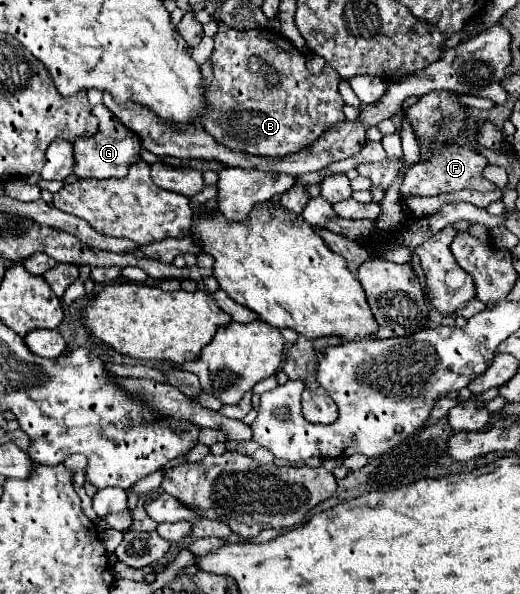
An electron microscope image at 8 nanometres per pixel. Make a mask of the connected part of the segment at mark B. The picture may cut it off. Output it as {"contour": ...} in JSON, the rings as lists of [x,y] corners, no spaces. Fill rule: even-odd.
{"contour":[[[222,22],[218,26],[220,30],[214,36],[216,44],[212,52],[214,80],[206,92],[208,102],[206,102],[206,112],[202,114],[202,126],[220,144],[224,144],[230,150],[240,150],[254,156],[288,156],[304,148],[310,148],[314,140],[318,140],[328,128],[332,128],[332,124],[344,122],[344,112],[342,112],[344,102],[338,94],[340,76],[336,76],[336,70],[324,66],[320,74],[312,74],[306,68],[306,56],[278,32],[234,30]],[[246,56],[258,56],[262,62],[270,64],[276,70],[276,74],[282,76],[280,84],[268,86],[262,74],[256,74],[250,68],[246,68]]]}

